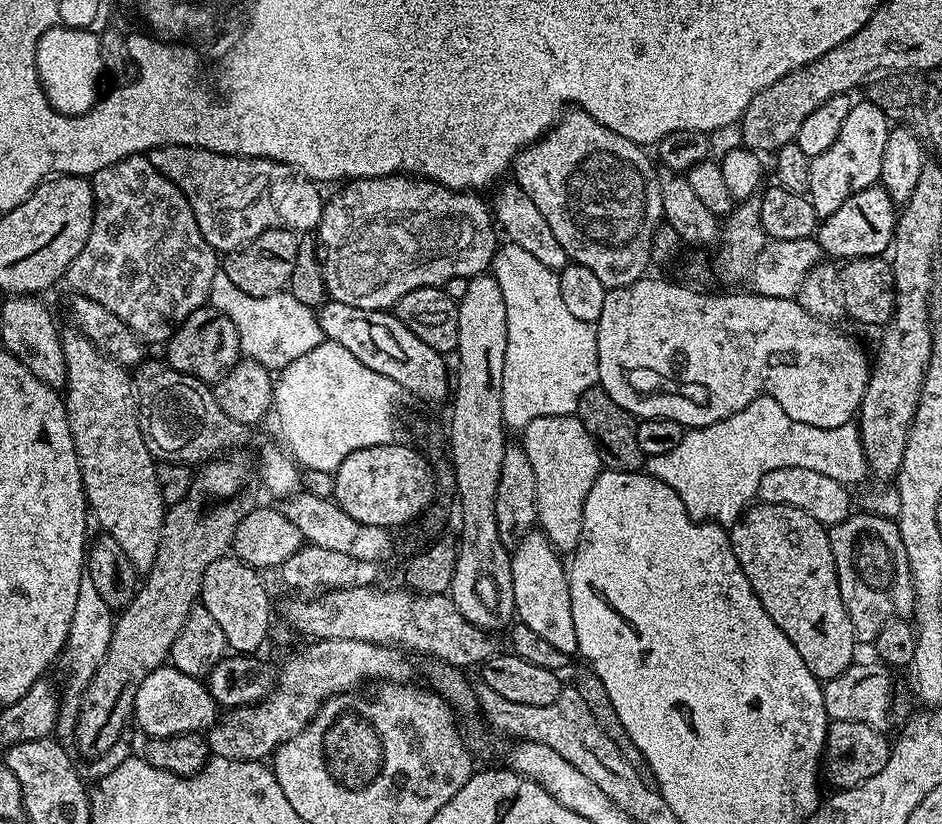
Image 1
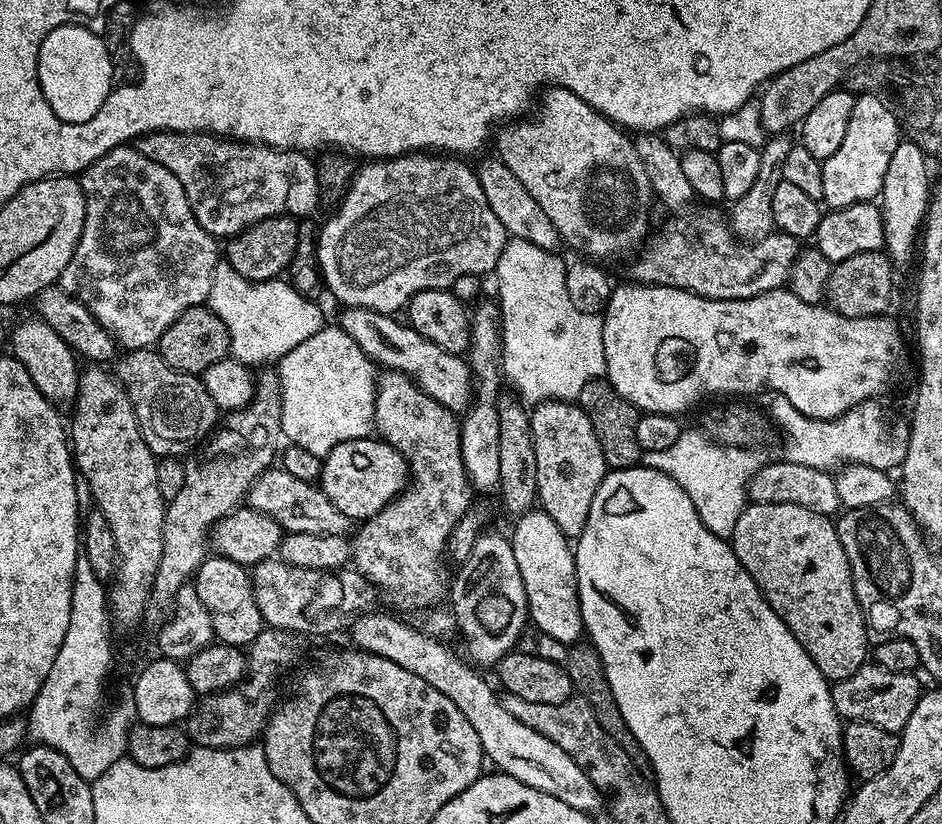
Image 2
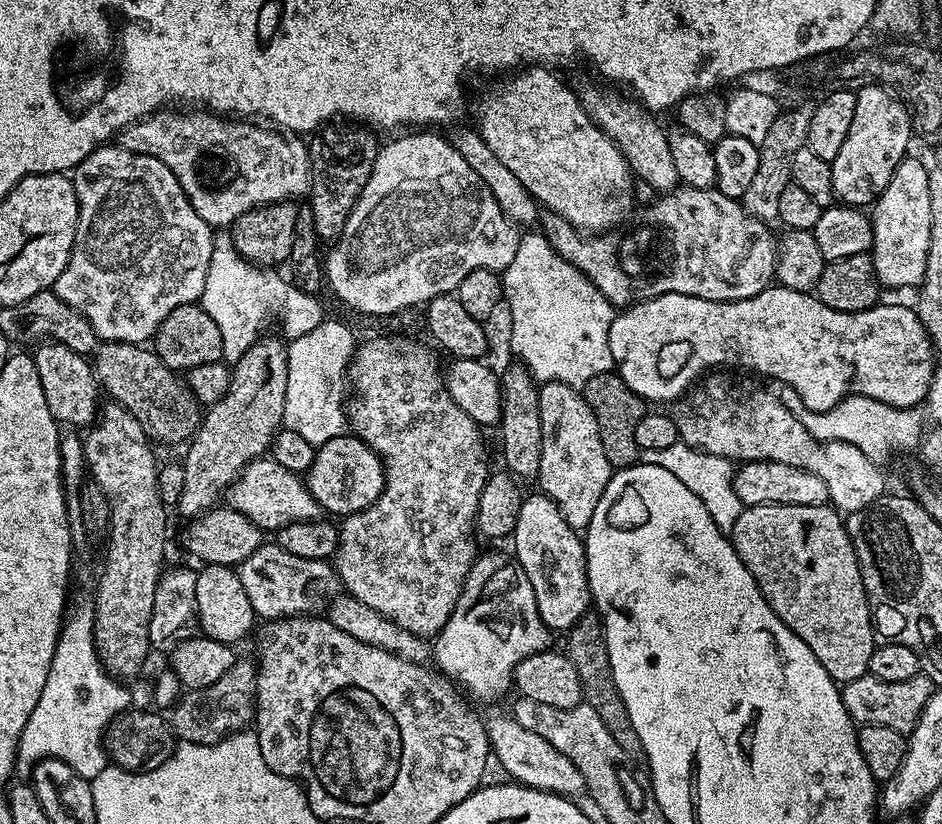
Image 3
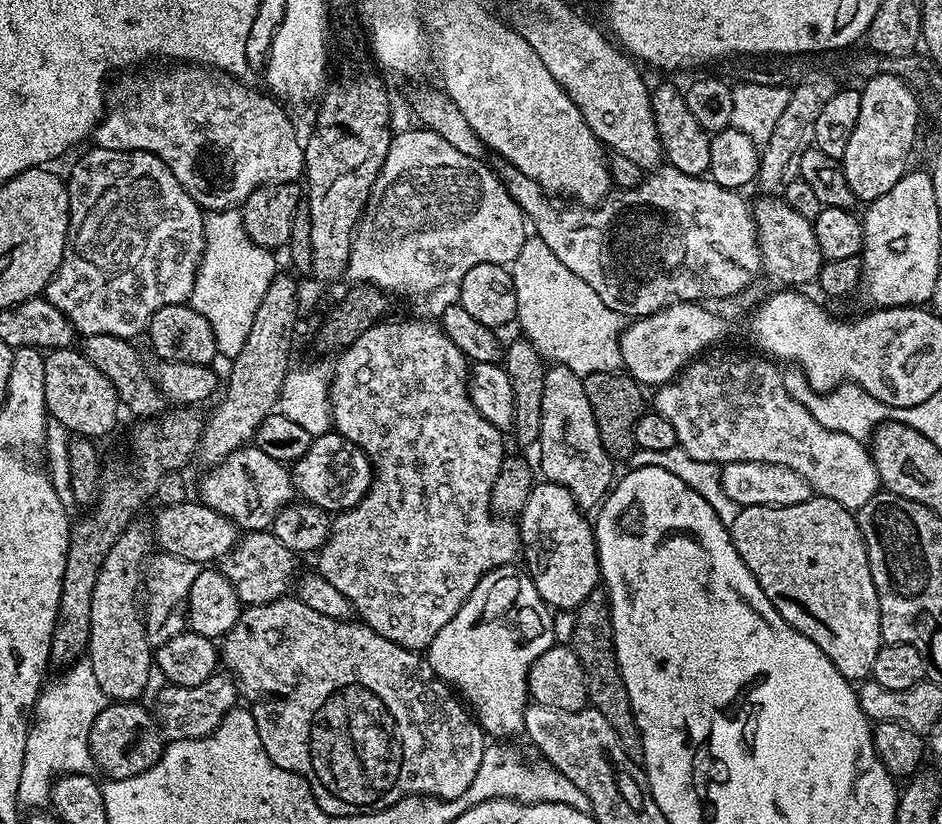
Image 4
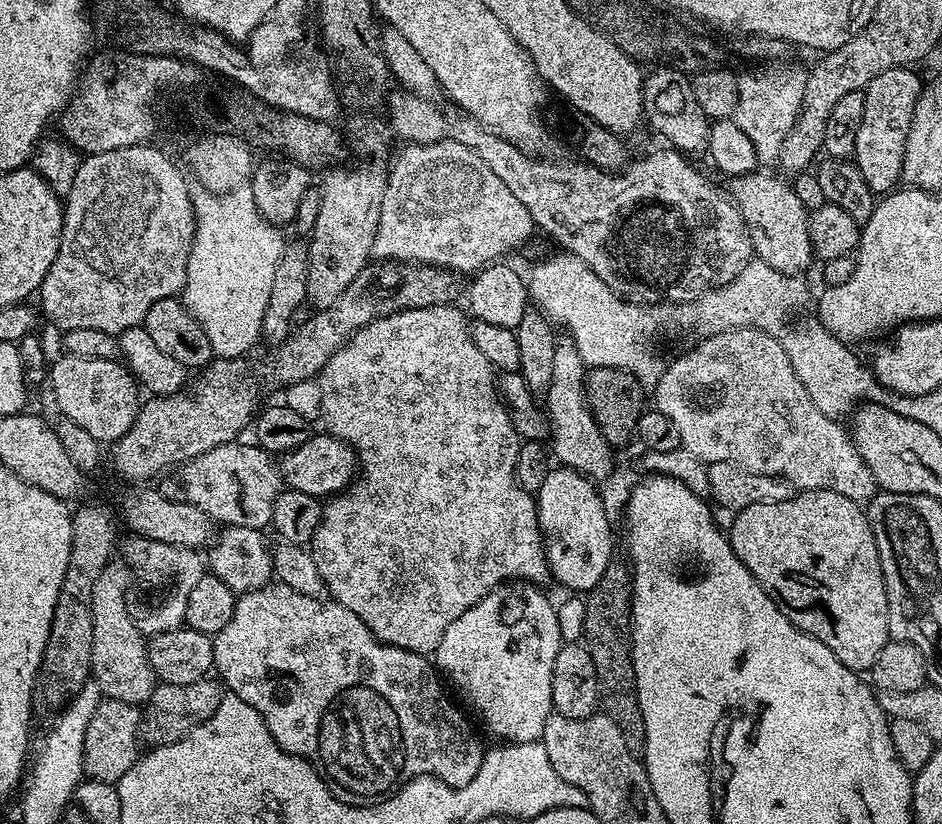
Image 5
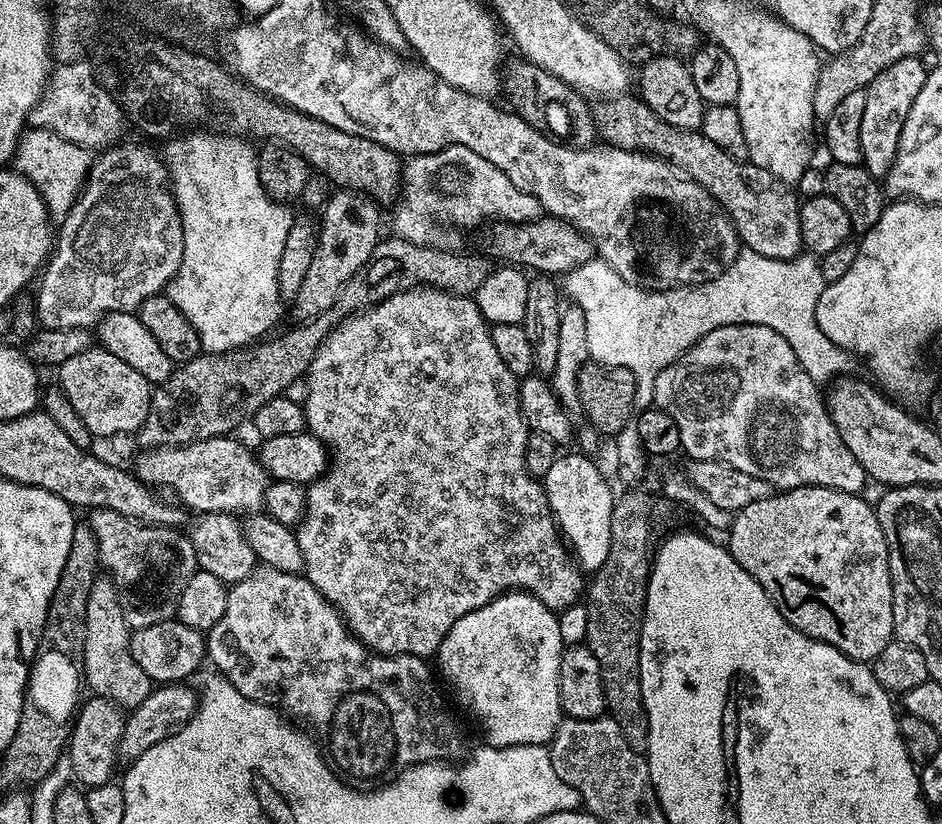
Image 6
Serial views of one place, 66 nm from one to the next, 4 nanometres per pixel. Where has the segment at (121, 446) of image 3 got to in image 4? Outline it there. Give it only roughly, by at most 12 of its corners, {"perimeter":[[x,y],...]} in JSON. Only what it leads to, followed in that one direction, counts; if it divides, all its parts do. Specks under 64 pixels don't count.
{"perimeter":[[133,522],[90,602],[86,659],[107,699],[136,702],[154,676],[142,569],[154,536]]}

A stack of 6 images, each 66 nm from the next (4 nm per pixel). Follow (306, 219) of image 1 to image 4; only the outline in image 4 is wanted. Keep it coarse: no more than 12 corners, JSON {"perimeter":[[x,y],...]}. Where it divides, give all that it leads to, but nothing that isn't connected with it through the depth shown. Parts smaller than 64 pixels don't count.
{"perimeter":[[172,68],[95,147],[154,154],[208,212],[305,175],[279,99]]}

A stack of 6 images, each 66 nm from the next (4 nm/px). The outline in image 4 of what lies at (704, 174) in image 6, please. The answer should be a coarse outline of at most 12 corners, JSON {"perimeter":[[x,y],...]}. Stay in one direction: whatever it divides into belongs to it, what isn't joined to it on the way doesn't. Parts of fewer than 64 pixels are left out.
{"perimeter":[[781,197],[753,207],[763,273],[800,288],[824,256],[813,221]]}

